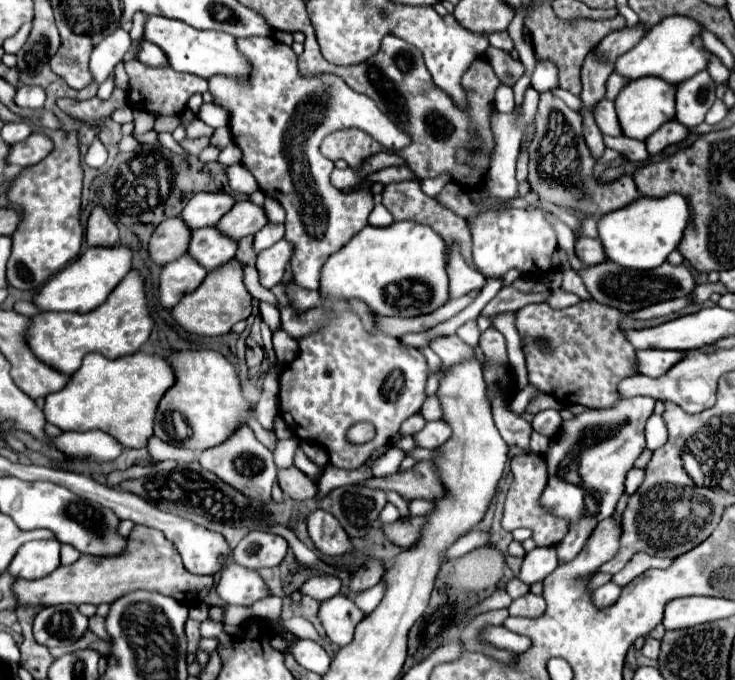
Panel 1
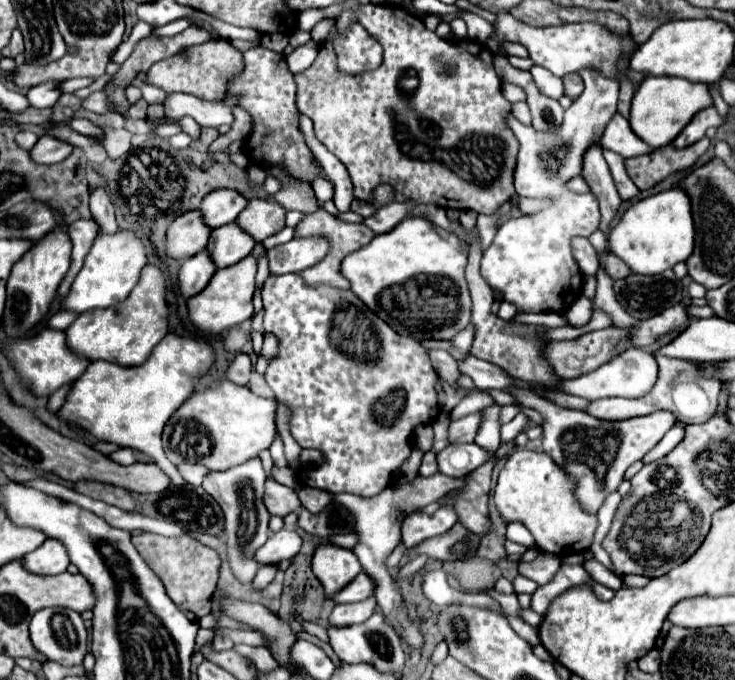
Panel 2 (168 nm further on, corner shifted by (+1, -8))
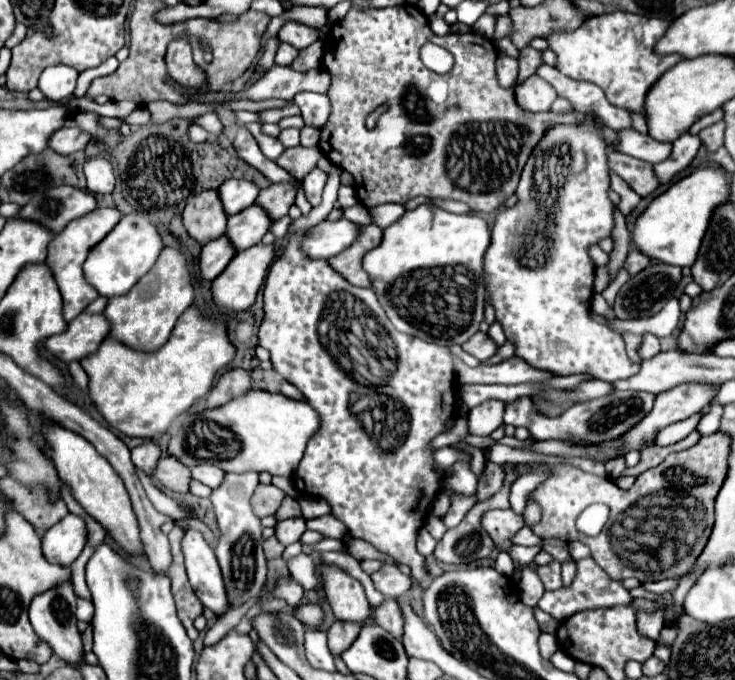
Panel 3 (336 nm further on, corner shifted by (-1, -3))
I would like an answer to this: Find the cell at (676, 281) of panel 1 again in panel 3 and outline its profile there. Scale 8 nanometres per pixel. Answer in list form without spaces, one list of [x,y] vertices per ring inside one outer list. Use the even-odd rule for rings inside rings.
[[[649,264],[637,276],[631,276],[619,290],[615,300],[617,318],[651,318],[659,312],[659,300],[663,306],[677,294],[681,282],[681,268],[669,264]],[[643,314],[643,316],[635,316]]]

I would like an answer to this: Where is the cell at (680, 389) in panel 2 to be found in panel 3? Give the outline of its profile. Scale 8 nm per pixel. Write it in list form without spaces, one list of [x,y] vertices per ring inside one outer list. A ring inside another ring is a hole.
[[[613,392],[605,398],[597,398],[593,402],[585,404],[573,404],[569,410],[565,410],[559,418],[547,418],[541,412],[535,410],[533,402],[529,396],[521,396],[513,402],[505,402],[505,422],[511,426],[525,426],[533,438],[545,440],[545,438],[555,438],[555,440],[579,440],[579,442],[589,442],[589,444],[601,444],[607,440],[613,440],[621,434],[625,434],[629,428],[633,428],[645,414],[653,408],[655,394],[649,392]]]

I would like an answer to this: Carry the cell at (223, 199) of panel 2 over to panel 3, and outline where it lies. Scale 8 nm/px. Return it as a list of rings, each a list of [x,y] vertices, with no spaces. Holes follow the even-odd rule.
[[[231,178],[231,180],[225,180],[217,188],[217,192],[219,192],[219,200],[221,200],[225,212],[237,214],[237,212],[249,208],[255,202],[255,198],[259,194],[259,188],[253,182]]]

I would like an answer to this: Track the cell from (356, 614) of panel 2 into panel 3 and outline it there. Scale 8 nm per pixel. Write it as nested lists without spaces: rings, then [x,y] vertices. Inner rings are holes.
[[[335,620],[327,632],[329,636],[329,648],[333,654],[341,654],[341,650],[345,650],[345,646],[351,646],[353,638],[359,634],[359,624],[355,622],[341,622]]]

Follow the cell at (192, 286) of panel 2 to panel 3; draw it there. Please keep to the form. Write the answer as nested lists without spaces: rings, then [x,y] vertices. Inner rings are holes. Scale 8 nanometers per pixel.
[[[227,236],[215,238],[211,242],[207,242],[201,248],[201,256],[199,256],[199,272],[203,280],[213,280],[217,278],[225,266],[231,262],[231,258],[235,256],[235,250],[229,242]]]

